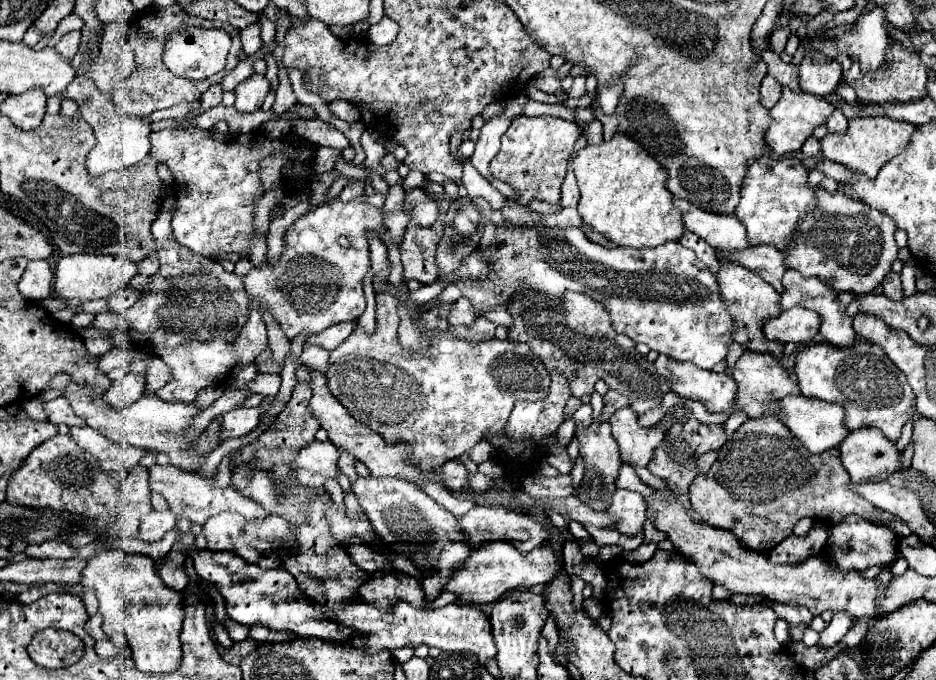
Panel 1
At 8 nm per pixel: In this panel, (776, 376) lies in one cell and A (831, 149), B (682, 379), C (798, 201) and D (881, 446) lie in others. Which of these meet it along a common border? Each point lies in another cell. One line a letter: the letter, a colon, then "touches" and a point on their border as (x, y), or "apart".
A: apart
B: touches (735, 392)
C: apart
D: apart

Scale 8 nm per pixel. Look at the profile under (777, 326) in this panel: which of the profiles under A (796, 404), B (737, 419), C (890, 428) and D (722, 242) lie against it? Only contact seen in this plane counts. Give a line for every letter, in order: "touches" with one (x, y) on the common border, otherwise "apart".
A: apart
B: apart
C: touches (808, 344)
D: apart

